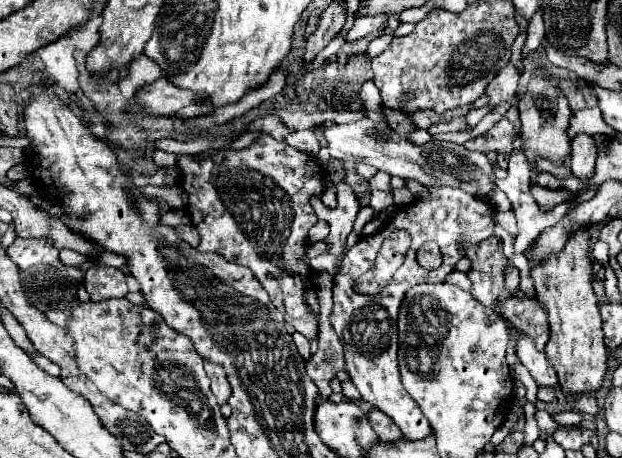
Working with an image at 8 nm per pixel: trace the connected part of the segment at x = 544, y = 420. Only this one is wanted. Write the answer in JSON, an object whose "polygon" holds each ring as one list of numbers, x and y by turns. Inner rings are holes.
{"polygon":[[536,411,536,421,538,421,540,429,542,429,542,431,548,431,550,435,552,435,552,431,556,431,556,429,560,427,558,423,552,421,552,417,550,417,548,411]]}

